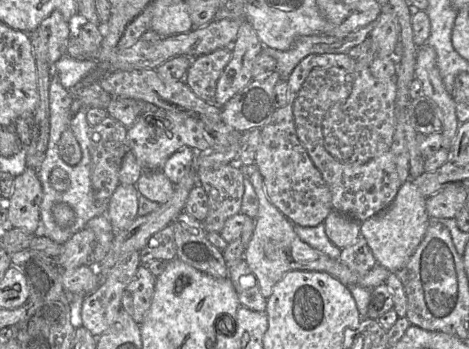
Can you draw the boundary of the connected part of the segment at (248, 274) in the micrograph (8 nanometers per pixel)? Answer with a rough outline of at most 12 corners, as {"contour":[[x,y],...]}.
{"contour":[[245,259],[229,267],[241,306],[266,311],[267,299]]}

